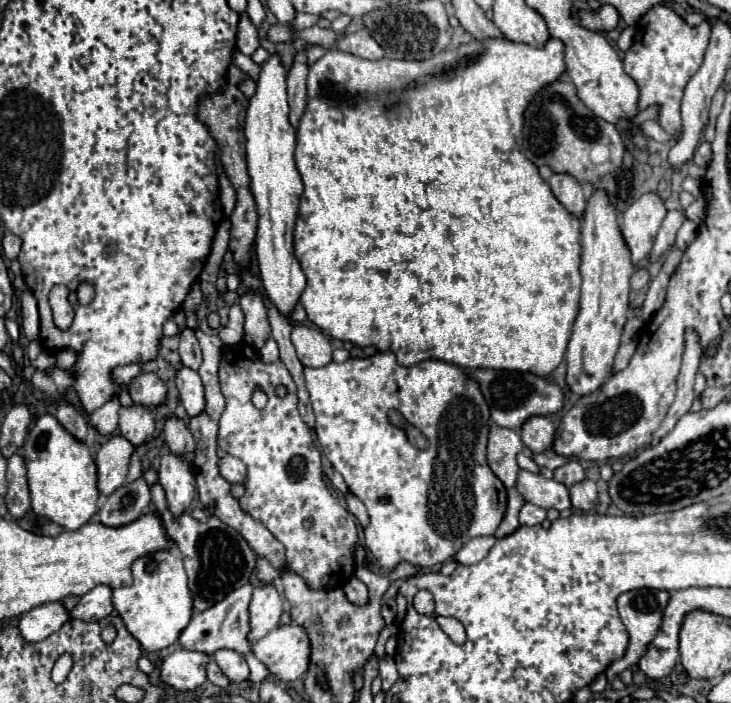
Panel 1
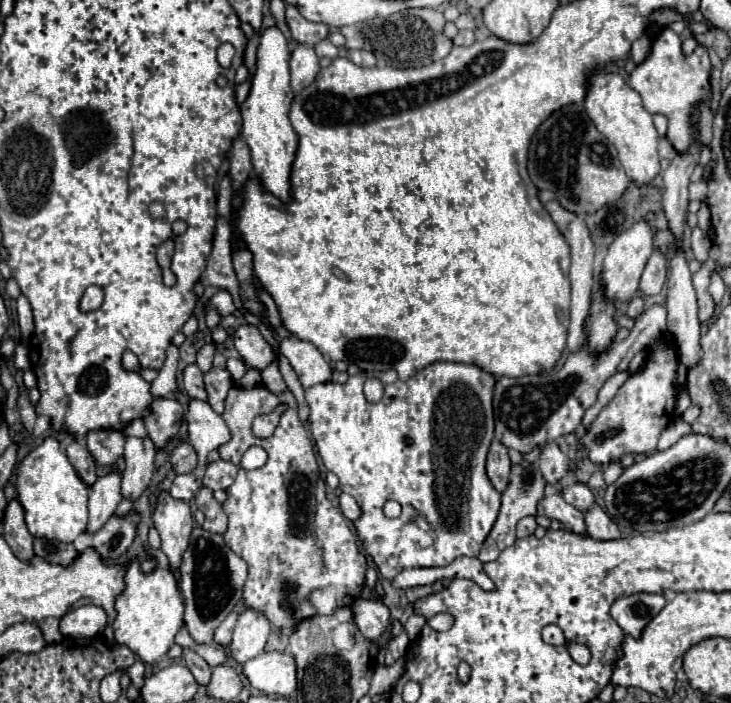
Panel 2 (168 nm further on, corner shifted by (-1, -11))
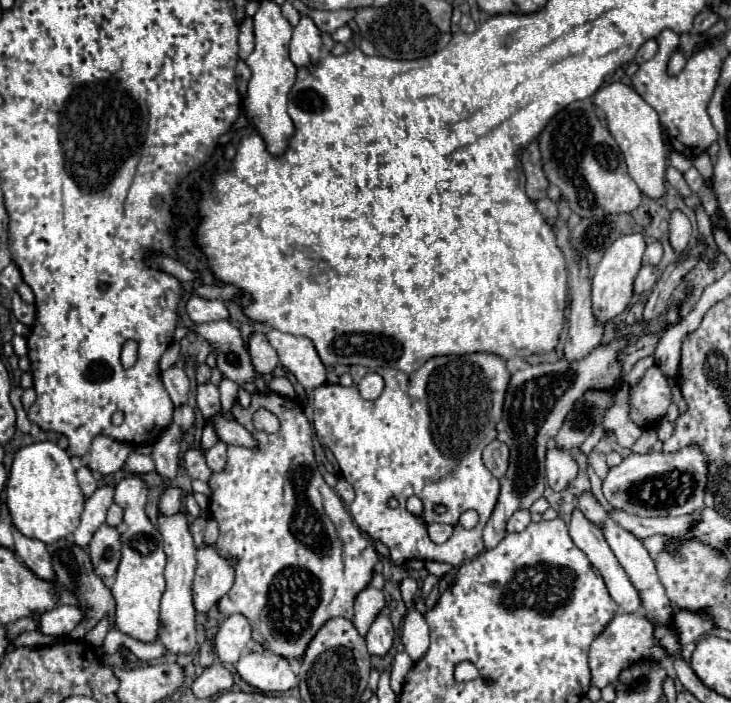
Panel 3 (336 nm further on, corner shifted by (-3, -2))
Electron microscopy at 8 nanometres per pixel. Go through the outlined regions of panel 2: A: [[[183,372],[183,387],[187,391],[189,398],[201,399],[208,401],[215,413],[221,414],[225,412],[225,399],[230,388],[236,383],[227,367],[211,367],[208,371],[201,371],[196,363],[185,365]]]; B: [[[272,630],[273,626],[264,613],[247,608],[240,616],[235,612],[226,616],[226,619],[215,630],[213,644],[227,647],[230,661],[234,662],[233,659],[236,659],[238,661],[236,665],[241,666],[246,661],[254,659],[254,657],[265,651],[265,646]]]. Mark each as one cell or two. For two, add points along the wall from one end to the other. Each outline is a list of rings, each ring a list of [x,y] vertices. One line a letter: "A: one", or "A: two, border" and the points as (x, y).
A: two, border (203, 372), (202, 380), (207, 399)
B: two, border (239, 616), (233, 626), (228, 649)

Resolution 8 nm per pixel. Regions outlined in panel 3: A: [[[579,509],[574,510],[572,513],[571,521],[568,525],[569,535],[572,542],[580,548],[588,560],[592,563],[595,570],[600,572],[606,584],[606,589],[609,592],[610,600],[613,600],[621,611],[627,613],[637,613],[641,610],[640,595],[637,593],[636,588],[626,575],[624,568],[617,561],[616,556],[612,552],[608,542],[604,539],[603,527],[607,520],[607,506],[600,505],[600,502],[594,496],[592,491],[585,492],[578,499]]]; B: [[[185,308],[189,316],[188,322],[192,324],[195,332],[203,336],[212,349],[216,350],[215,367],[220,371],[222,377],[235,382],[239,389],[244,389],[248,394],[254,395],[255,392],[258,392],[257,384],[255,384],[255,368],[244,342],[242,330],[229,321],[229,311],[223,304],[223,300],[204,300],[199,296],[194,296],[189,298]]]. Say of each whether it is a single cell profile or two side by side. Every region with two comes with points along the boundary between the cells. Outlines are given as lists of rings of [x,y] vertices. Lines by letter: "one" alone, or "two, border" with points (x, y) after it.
A: two, border (579, 508), (581, 513), (593, 525), (597, 525), (602, 529)
B: two, border (228, 319), (217, 319), (193, 326)

